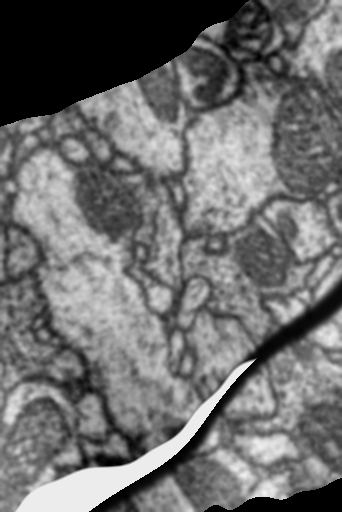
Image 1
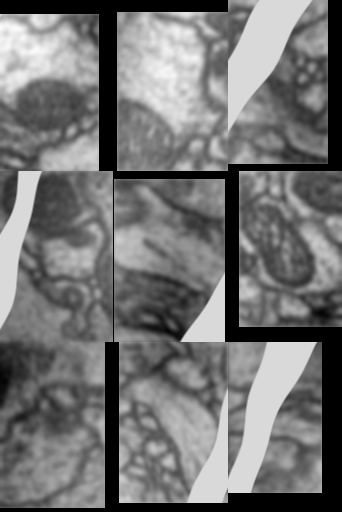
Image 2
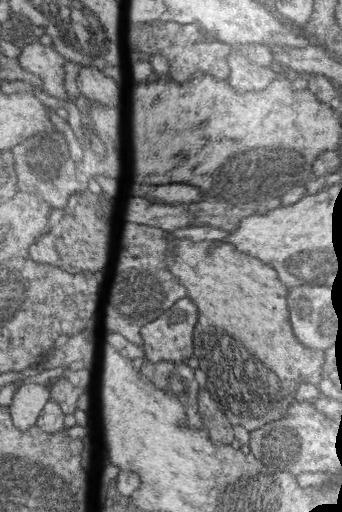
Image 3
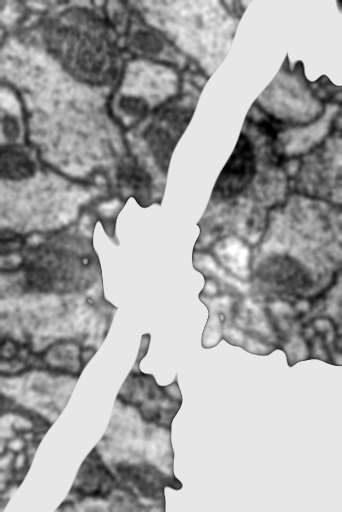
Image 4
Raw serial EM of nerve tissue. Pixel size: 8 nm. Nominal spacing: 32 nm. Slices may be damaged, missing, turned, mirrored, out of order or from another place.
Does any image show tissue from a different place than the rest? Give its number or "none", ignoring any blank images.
none

